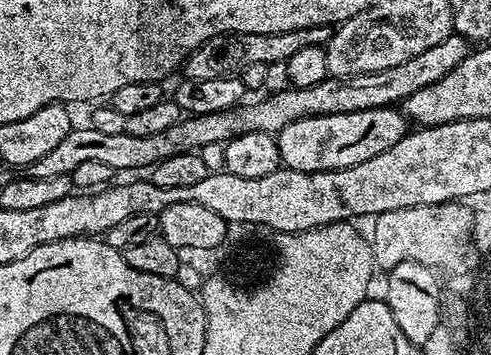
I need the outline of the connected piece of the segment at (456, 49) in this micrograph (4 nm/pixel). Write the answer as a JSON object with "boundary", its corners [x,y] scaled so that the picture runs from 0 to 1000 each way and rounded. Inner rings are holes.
{"boundary":[[[919,93],[910,110],[896,115],[896,127],[880,127],[880,138],[864,138],[864,149],[847,149],[847,161],[831,161],[831,172],[821,172],[815,183],[798,183],[798,194],[668,217],[660,228],[652,228],[652,239],[591,242],[582,256],[544,265],[542,279],[530,282],[527,290],[501,285],[468,313],[373,330],[358,352],[350,352],[350,363],[334,363],[334,375],[316,375],[303,386],[269,386],[269,375],[259,369],[253,375],[196,375],[196,363],[187,363],[179,352],[153,355],[138,375],[138,386],[122,394],[92,442],[81,442],[81,454],[73,454],[57,473],[57,493],[65,504],[73,499],[143,496],[155,476],[155,465],[165,465],[169,454],[206,454],[210,465],[226,470],[234,487],[248,487],[248,482],[281,487],[287,485],[281,482],[287,470],[291,476],[316,470],[320,459],[342,442],[358,442],[358,431],[401,428],[415,408],[432,408],[434,403],[460,406],[466,392],[479,392],[483,380],[497,375],[546,375],[564,383],[566,369],[578,363],[578,352],[595,352],[595,341],[611,341],[619,330],[674,324],[676,318],[725,318],[741,307],[774,307],[776,301],[819,296],[825,293],[831,273],[839,273],[839,262],[849,262],[853,251],[864,251],[872,239],[888,239],[906,211],[921,206],[921,194],[929,194],[929,183],[937,183],[937,172],[945,172],[945,161],[955,155],[959,141],[959,124],[951,113],[943,110],[939,99]]]}

